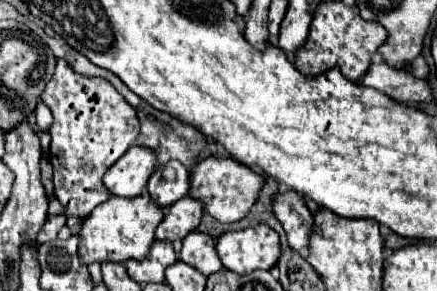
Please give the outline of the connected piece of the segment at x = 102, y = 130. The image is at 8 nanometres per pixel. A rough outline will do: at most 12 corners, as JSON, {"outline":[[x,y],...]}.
{"outline":[[62,58],[40,100],[66,218],[110,198],[102,178],[140,134],[106,78]]}

